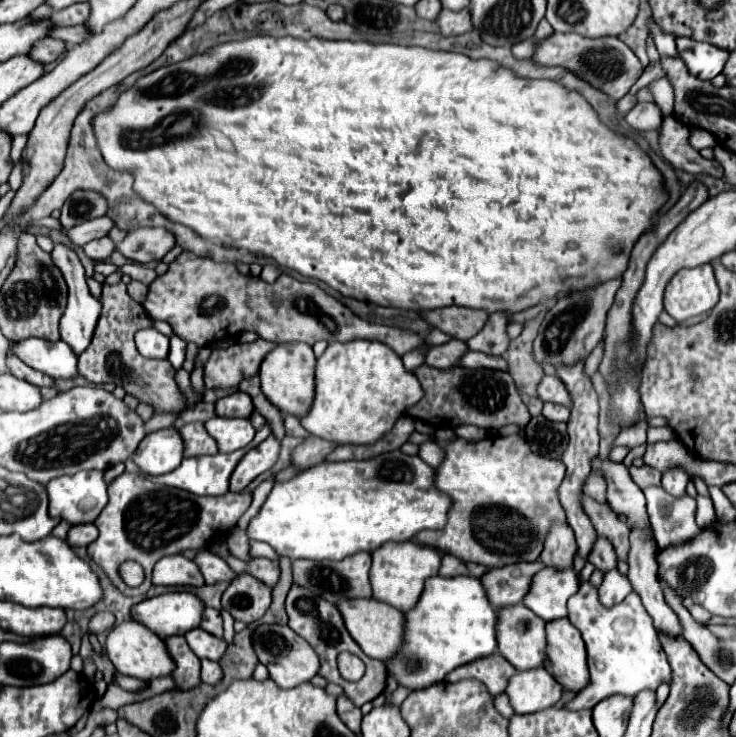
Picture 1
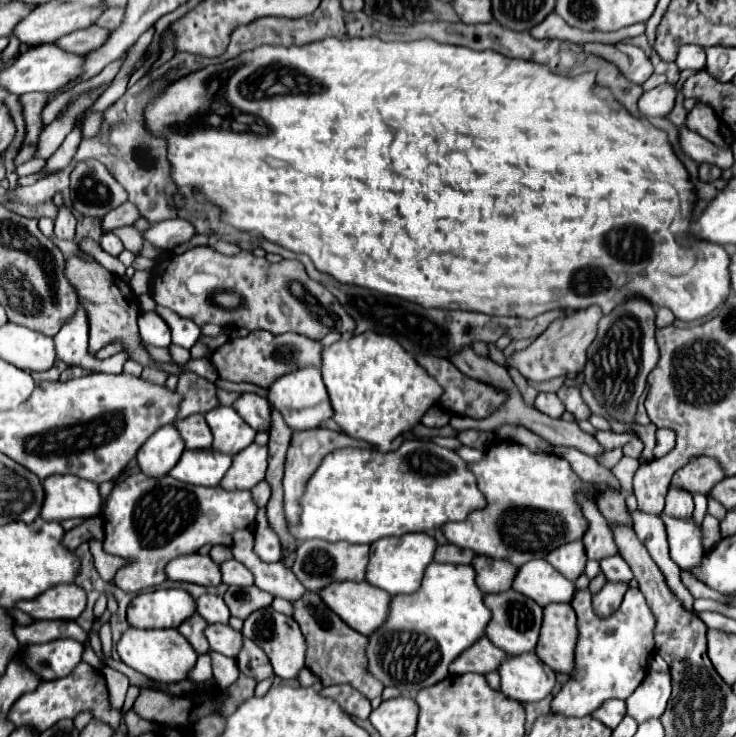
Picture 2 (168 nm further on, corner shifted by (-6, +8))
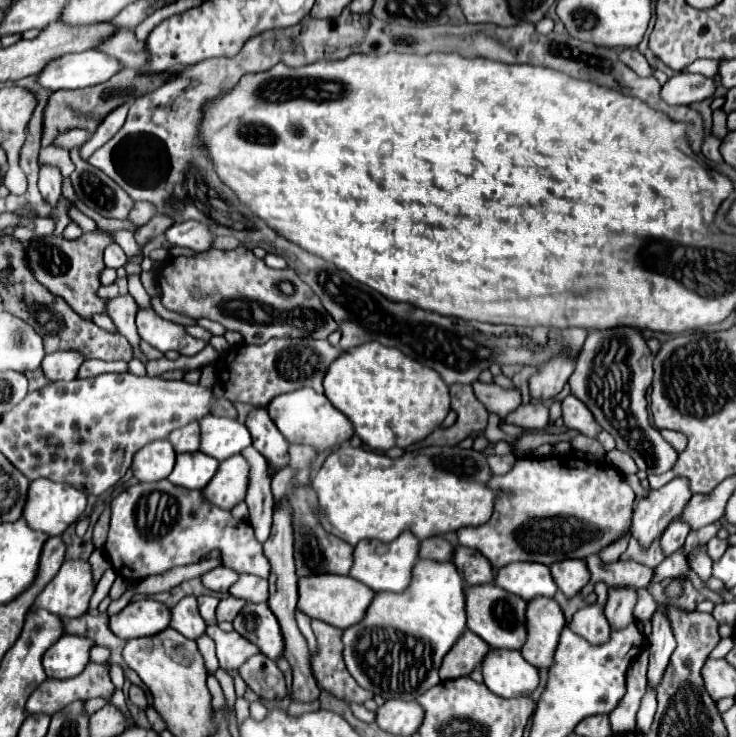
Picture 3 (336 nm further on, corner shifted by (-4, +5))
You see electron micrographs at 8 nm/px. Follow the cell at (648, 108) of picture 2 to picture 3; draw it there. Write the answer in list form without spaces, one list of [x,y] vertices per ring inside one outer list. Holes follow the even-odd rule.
[[[678,73],[666,81],[660,95],[668,105],[690,105],[710,99],[714,91],[716,83],[712,79],[694,73]]]

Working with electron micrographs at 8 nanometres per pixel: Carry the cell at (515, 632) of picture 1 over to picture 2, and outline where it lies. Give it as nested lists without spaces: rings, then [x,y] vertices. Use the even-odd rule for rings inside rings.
[[[508,590],[504,594],[488,594],[484,602],[492,610],[492,622],[486,628],[486,636],[502,648],[510,656],[520,656],[524,652],[534,652],[538,638],[540,638],[540,626],[542,626],[542,608],[528,596]]]

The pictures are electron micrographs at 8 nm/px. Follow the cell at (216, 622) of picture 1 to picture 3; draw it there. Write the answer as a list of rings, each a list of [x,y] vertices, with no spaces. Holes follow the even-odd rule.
[[[200,595],[198,597],[198,607],[200,607],[200,615],[204,621],[212,621],[214,619],[214,611],[216,611],[218,599],[212,595]]]

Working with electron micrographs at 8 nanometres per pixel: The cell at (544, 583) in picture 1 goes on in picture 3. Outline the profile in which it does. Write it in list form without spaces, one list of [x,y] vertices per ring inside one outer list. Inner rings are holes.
[[[528,561],[504,565],[502,569],[496,571],[494,583],[514,595],[520,595],[526,601],[530,601],[536,595],[554,597],[554,593],[558,591],[550,575],[550,569],[542,563],[528,563]]]

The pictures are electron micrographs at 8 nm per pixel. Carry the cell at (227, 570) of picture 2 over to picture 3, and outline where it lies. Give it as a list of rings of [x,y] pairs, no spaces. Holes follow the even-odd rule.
[[[240,575],[240,579],[230,587],[230,593],[248,603],[268,601],[268,581],[254,575]]]

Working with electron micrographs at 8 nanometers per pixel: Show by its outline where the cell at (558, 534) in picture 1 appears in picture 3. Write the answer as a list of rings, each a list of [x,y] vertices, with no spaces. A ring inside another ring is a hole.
[[[582,559],[558,561],[558,563],[554,563],[550,567],[550,571],[552,571],[552,577],[554,577],[558,589],[566,597],[574,597],[590,581],[588,567],[586,567],[586,563]]]

